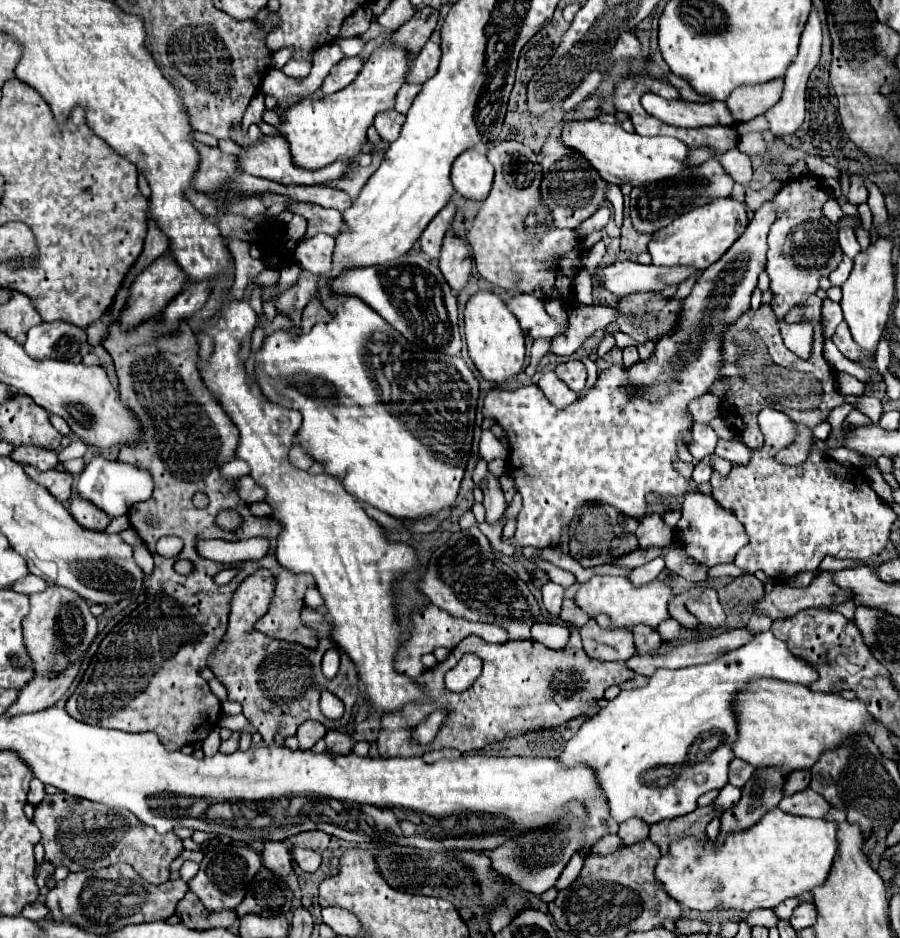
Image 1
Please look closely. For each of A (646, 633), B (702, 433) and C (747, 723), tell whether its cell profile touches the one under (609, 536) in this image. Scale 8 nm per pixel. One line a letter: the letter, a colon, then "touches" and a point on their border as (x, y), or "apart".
A: apart
B: apart
C: apart

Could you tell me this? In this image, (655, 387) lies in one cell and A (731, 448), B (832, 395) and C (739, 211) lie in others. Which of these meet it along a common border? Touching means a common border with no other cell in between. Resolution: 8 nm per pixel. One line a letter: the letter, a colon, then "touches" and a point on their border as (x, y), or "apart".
A: apart
B: touches (720, 347)
C: touches (726, 251)

